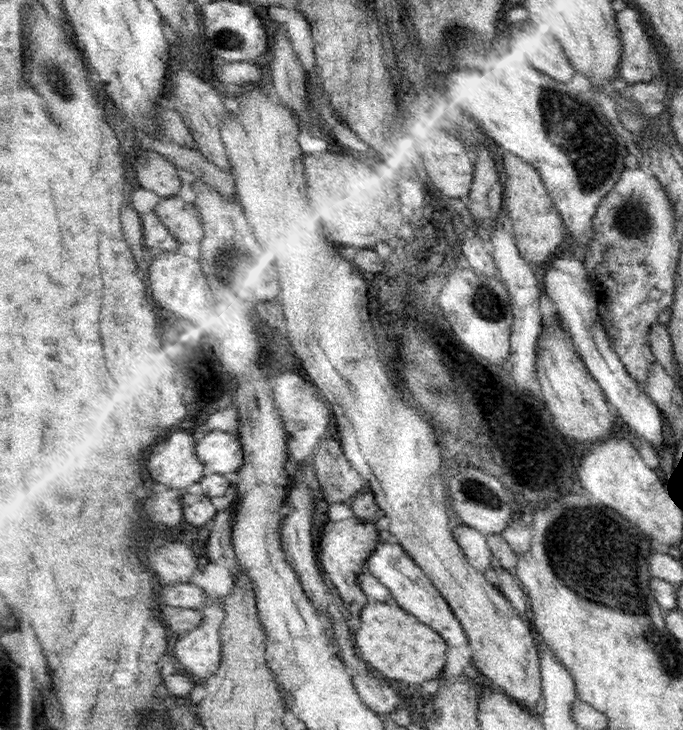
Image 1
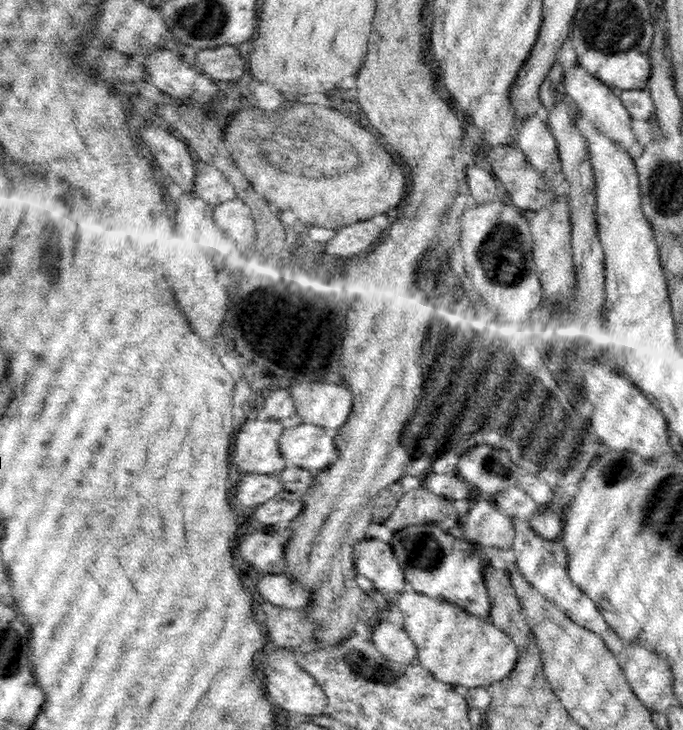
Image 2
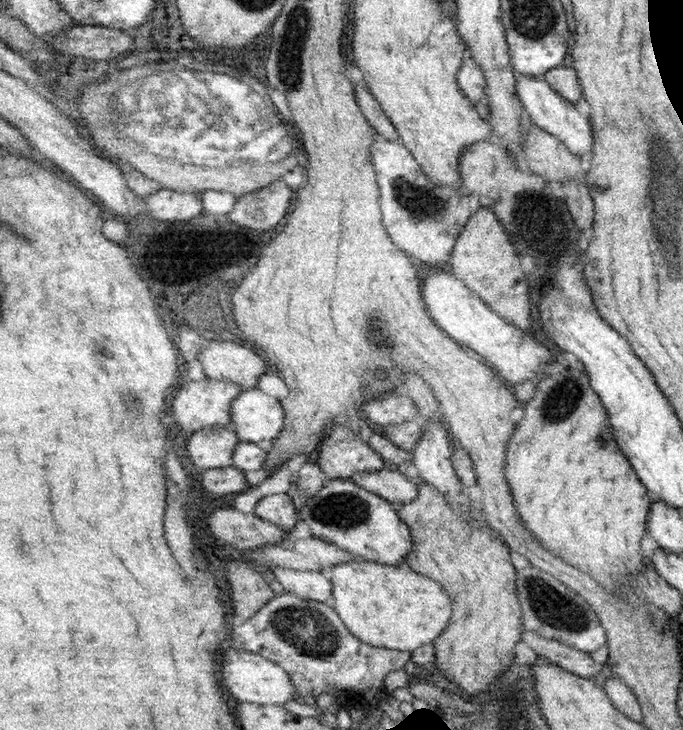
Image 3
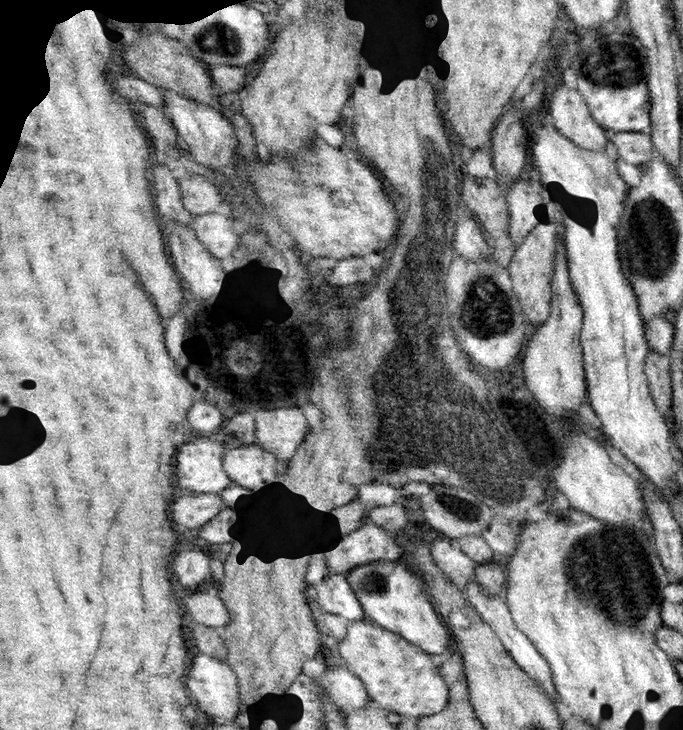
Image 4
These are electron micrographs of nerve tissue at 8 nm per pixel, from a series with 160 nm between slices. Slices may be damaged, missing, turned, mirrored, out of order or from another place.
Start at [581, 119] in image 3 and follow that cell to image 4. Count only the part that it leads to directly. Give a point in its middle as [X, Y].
[571, 113]

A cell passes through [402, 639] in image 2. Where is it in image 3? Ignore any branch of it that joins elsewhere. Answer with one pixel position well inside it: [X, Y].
[310, 585]

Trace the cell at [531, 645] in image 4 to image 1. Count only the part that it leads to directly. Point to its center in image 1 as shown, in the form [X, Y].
[560, 691]

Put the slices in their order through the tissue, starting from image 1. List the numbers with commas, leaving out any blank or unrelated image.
1, 4, 2, 3

